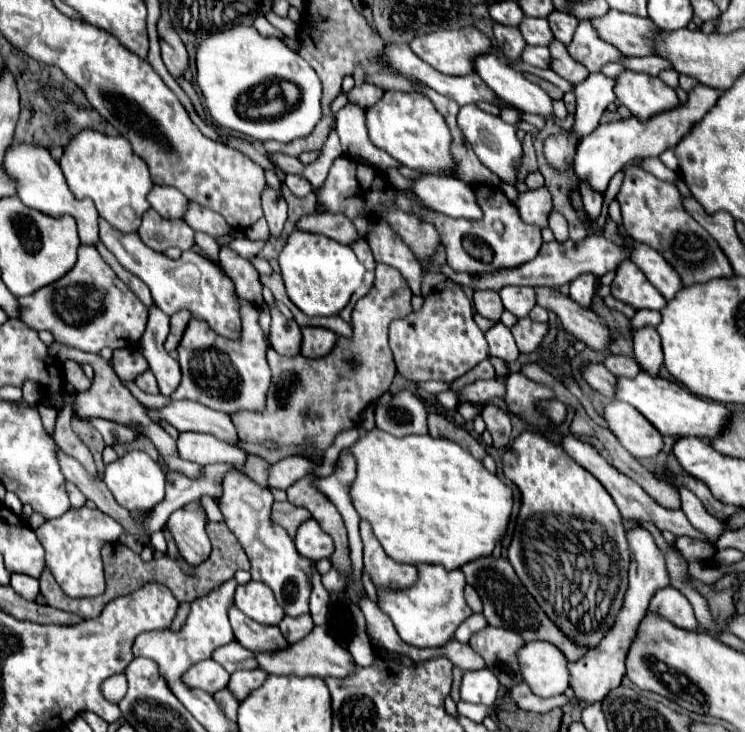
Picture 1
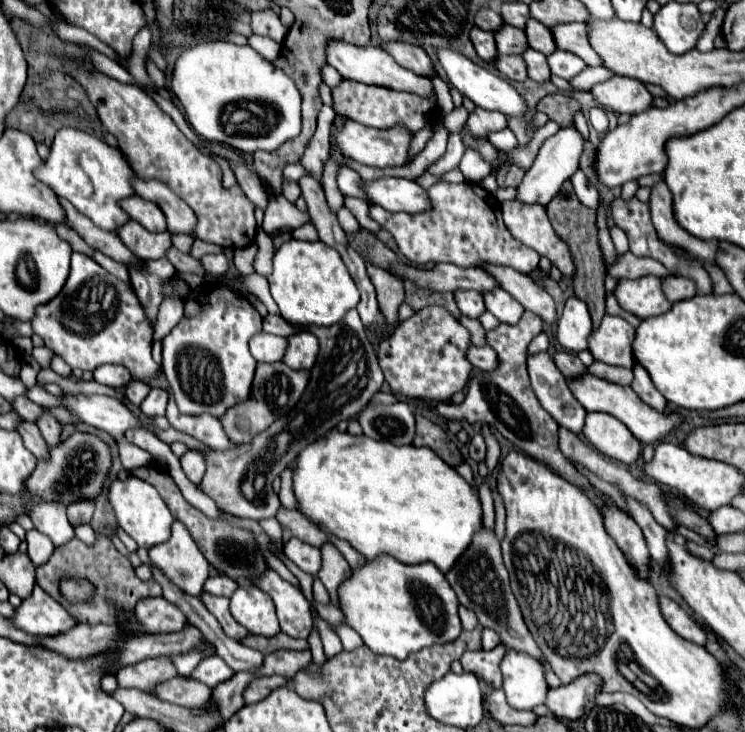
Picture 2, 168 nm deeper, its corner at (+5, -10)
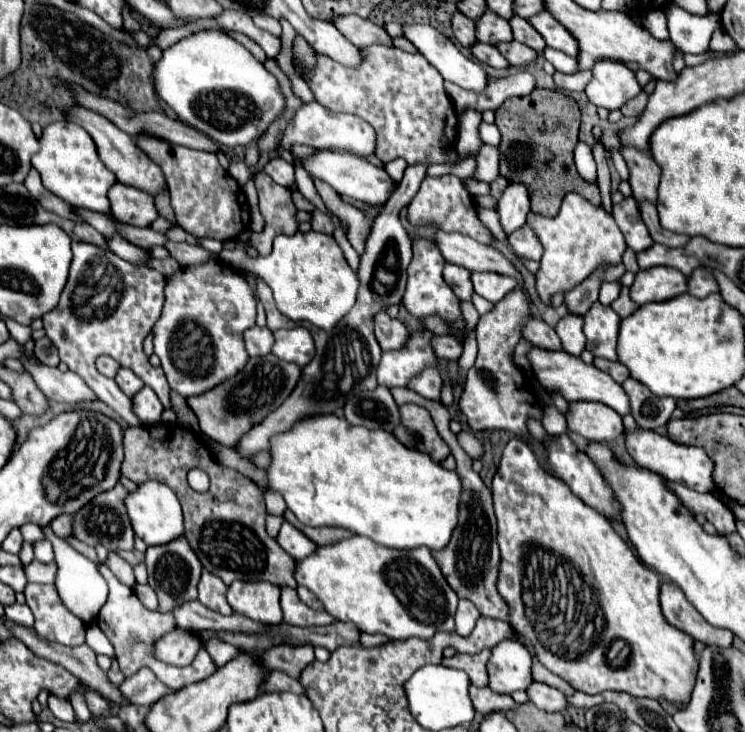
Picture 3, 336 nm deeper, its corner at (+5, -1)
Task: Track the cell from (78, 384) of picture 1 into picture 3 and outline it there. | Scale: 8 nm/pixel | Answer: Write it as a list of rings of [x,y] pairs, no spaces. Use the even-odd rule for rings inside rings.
[[[49,337],[35,341],[35,357],[45,365],[51,365],[51,367],[59,365],[59,353],[57,353],[55,345],[49,341]]]

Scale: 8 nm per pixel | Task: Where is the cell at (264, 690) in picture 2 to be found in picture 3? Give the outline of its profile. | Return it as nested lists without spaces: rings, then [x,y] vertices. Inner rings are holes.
[[[271,671],[265,683],[261,685],[261,693],[275,693],[275,691],[293,691],[299,695],[305,695],[305,689],[299,681],[287,677],[283,671]]]

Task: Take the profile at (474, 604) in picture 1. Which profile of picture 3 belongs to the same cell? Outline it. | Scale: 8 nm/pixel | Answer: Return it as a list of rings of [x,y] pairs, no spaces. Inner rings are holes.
[[[459,599],[459,607],[455,613],[455,633],[459,635],[469,635],[479,619],[479,611],[475,605],[467,599]]]

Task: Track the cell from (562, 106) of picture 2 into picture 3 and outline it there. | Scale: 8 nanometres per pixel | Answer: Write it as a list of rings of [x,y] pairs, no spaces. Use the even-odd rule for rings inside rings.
[[[535,89],[525,97],[511,97],[495,111],[495,125],[501,131],[499,143],[499,175],[509,183],[523,183],[529,189],[531,211],[559,211],[563,197],[569,191],[583,195],[589,203],[601,205],[597,183],[587,183],[579,177],[573,161],[573,149],[579,133],[577,103],[553,89]]]

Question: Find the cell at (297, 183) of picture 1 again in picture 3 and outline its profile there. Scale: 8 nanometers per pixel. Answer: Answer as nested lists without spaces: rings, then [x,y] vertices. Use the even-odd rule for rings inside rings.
[[[279,157],[271,159],[271,161],[263,167],[263,171],[265,171],[275,183],[279,183],[279,185],[283,185],[283,187],[289,187],[291,183],[295,183],[293,165],[287,163],[287,161],[283,161],[283,159],[279,159]]]

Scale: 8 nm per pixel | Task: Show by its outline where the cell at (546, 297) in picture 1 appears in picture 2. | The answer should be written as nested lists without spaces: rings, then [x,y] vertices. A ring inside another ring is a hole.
[[[483,266],[483,268],[489,274],[495,274],[503,290],[507,290],[515,300],[519,300],[525,310],[531,310],[533,314],[537,314],[545,324],[551,324],[551,326],[557,324],[557,312],[555,312],[553,298],[541,286],[531,282],[527,274],[521,274],[505,266]]]

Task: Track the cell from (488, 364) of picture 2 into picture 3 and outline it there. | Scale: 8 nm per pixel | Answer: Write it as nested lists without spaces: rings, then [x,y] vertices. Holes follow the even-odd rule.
[[[441,335],[441,337],[433,337],[431,339],[431,347],[435,349],[435,355],[439,359],[459,359],[463,353],[463,345],[451,337],[451,335]]]

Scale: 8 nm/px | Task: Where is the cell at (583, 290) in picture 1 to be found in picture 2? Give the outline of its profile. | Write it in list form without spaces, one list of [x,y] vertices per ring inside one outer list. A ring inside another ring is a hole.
[[[569,298],[557,324],[557,340],[571,352],[587,350],[587,338],[591,334],[591,318],[583,300]]]

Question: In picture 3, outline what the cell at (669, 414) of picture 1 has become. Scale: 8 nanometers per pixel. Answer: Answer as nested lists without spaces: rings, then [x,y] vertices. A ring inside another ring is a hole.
[[[531,347],[531,351],[527,353],[527,359],[531,363],[531,369],[533,369],[537,381],[549,393],[559,393],[569,403],[599,401],[599,403],[605,403],[607,407],[615,409],[619,415],[629,413],[629,397],[627,397],[627,393],[623,393],[623,387],[619,383],[615,383],[611,377],[607,377],[607,373],[599,371],[595,365],[585,365],[579,357],[573,357],[565,351],[547,351],[547,349],[539,349],[539,347]]]

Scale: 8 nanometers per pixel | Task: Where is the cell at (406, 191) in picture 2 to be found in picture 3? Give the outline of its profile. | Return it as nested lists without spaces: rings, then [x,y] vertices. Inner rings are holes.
[[[335,149],[315,151],[311,157],[301,159],[301,167],[313,179],[319,179],[319,181],[325,181],[327,185],[331,185],[339,195],[351,197],[351,199],[357,199],[357,201],[363,201],[369,205],[383,205],[393,191],[393,181],[387,175],[387,171],[383,167],[373,165],[365,157],[357,157],[355,153],[335,151]]]

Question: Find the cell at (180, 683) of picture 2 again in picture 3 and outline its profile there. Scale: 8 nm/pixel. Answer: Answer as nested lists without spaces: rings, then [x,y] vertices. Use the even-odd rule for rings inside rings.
[[[141,669],[133,677],[125,679],[119,685],[119,691],[123,693],[123,699],[129,701],[131,705],[153,705],[157,703],[163,695],[171,693],[149,669]]]

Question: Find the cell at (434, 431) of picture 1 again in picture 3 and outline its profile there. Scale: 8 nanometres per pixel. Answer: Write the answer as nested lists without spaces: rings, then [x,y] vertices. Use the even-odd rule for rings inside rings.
[[[401,405],[401,425],[395,427],[393,435],[409,449],[427,453],[433,461],[443,461],[449,455],[449,447],[439,437],[431,415],[419,405]]]

